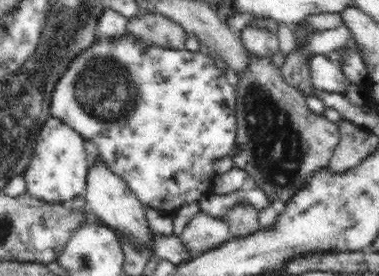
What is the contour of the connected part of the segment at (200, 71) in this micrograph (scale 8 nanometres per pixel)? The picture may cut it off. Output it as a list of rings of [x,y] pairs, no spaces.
[[[134,34],[99,38],[79,53],[51,95],[51,116],[91,139],[103,161],[145,206],[173,211],[211,193],[217,177],[213,163],[231,155],[237,137],[236,89],[203,52],[145,45]]]

